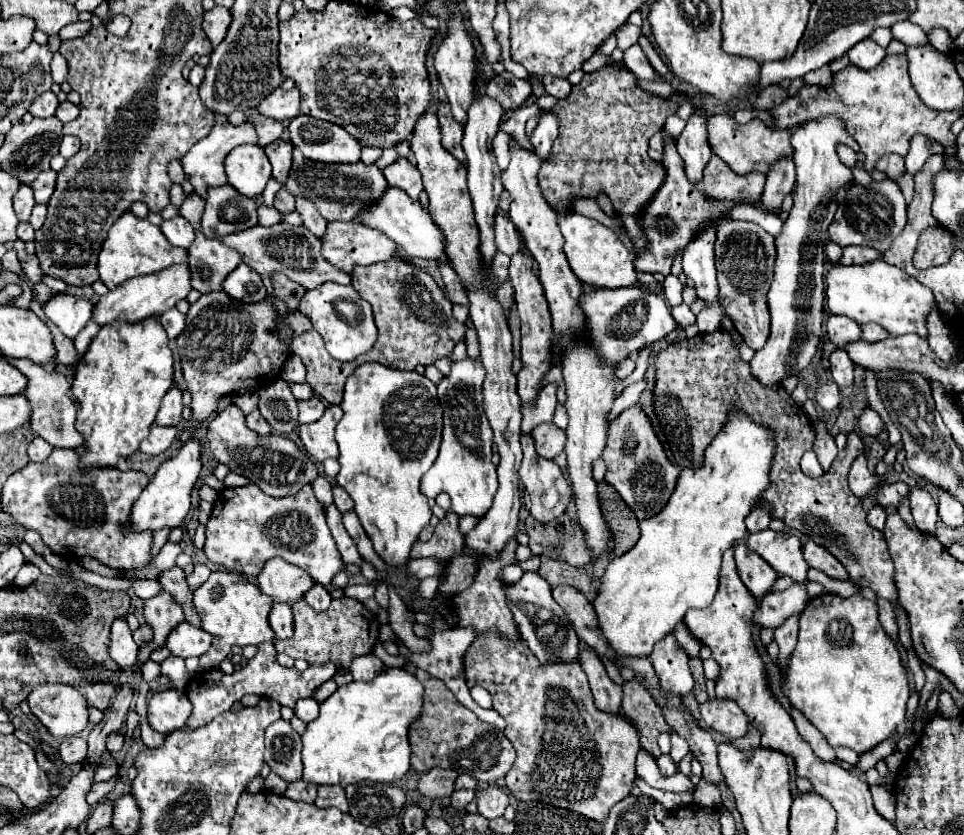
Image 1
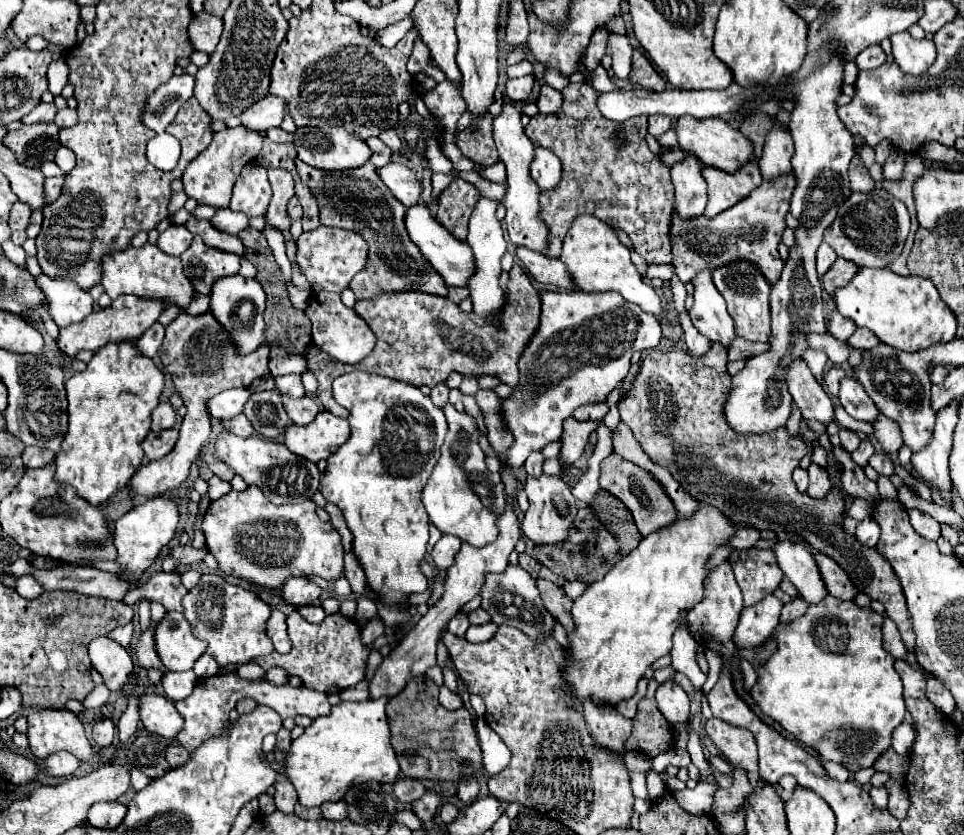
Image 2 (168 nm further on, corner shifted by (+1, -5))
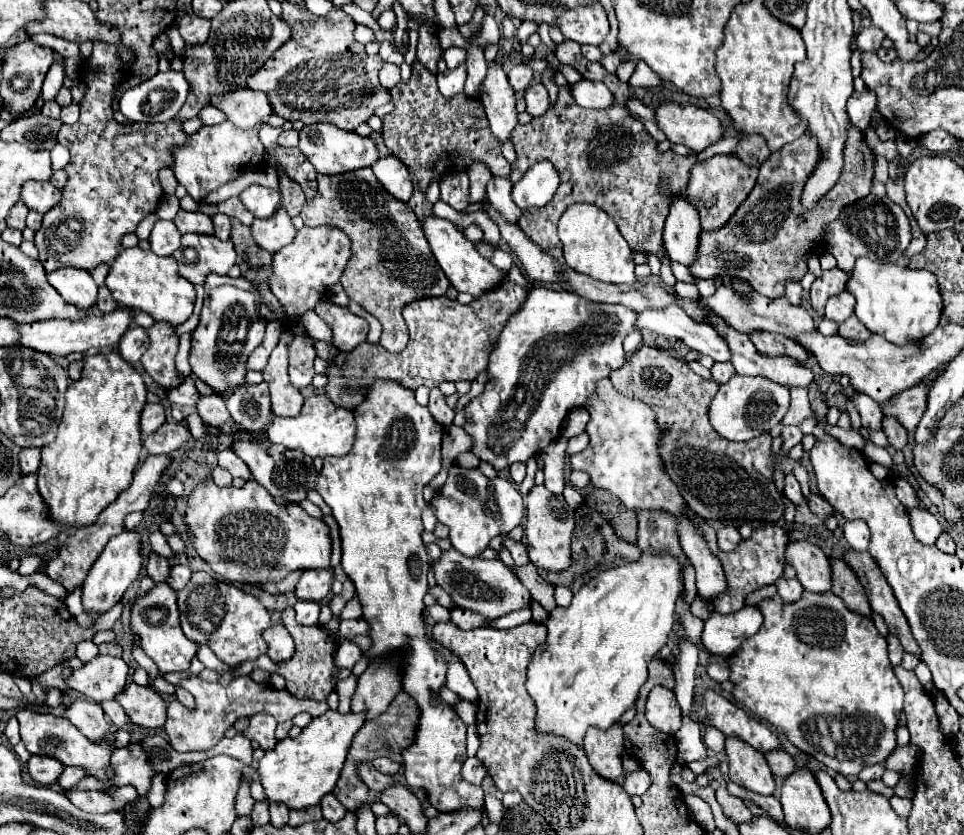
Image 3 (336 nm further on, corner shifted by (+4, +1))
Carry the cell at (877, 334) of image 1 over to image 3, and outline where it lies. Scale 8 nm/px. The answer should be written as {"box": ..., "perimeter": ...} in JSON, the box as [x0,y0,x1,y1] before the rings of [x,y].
{"box":[838,315,872,341],"perimeter":[[[852,315],[838,327],[838,335],[846,337],[848,341],[866,341],[866,337],[870,337],[872,333],[858,321],[858,317]]]}

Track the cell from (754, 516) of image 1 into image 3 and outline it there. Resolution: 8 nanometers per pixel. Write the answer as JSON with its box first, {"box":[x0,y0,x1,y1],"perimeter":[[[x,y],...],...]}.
{"box":[718,525,742,551],"perimeter":[[[726,525],[718,529],[718,547],[722,551],[734,551],[740,541],[742,541],[742,535],[734,525]]]}

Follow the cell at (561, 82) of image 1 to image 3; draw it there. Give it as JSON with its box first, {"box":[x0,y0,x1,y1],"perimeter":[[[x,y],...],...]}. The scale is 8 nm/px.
{"box":[524,85,550,117],"perimeter":[[[530,85],[530,87],[526,89],[524,99],[526,99],[526,103],[528,103],[528,109],[526,109],[526,111],[528,111],[532,117],[538,117],[538,115],[546,113],[548,107],[550,107],[550,95],[548,95],[548,91],[546,91],[544,85]]]}

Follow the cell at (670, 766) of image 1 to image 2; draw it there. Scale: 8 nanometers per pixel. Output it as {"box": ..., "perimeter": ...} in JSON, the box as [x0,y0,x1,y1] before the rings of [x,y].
{"box":[647,771,663,801],"perimeter":[[[649,771],[649,773],[647,773],[647,793],[649,793],[649,801],[659,799],[661,793],[663,793],[663,781],[661,781],[661,775],[655,773],[655,771]]]}

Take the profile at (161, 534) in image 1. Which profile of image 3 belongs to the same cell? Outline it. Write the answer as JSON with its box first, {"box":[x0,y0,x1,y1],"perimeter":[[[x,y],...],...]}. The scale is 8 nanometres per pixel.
{"box":[66,587,84,617],"perimeter":[[[80,587],[74,589],[72,597],[66,597],[66,605],[68,605],[70,611],[76,613],[76,617],[84,613],[84,605],[82,605],[82,589],[80,589]]]}

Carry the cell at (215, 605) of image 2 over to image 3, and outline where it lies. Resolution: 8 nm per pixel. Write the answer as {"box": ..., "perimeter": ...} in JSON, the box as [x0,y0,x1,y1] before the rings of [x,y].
{"box":[178,571,272,667],"perimeter":[[[196,571],[192,573],[192,581],[178,591],[178,609],[180,625],[186,637],[198,645],[208,645],[216,657],[230,667],[256,659],[268,649],[266,641],[262,639],[262,631],[272,625],[270,613],[254,595],[238,589],[232,583],[224,583],[204,571]]]}

